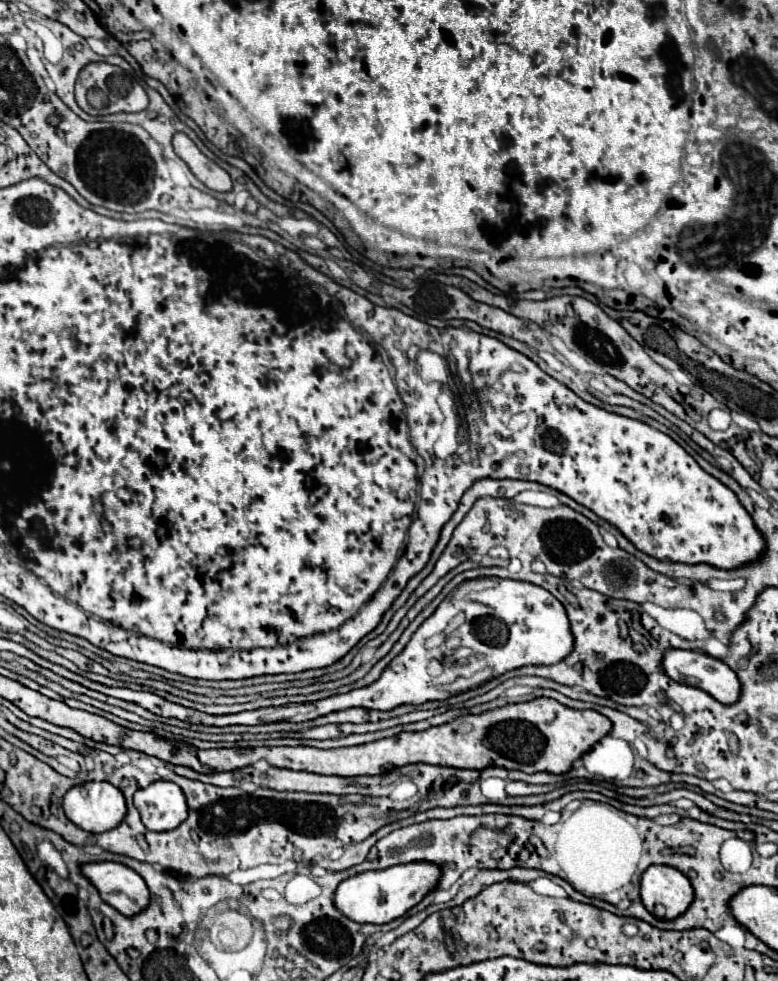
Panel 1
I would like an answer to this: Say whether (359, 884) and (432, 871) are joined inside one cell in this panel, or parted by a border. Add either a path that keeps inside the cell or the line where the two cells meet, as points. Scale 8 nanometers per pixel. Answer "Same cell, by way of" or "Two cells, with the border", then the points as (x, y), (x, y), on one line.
Same cell, by way of (372, 880), (395, 883)

